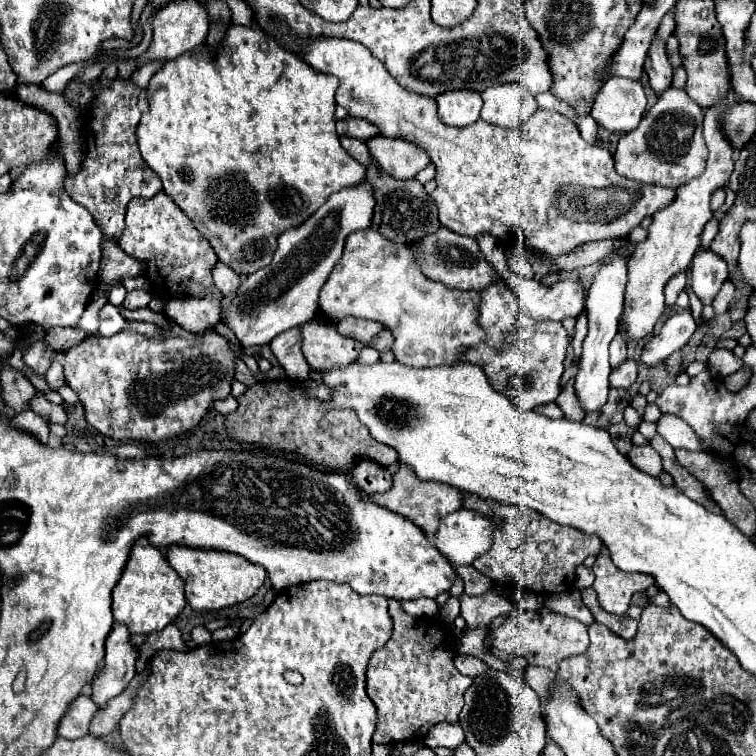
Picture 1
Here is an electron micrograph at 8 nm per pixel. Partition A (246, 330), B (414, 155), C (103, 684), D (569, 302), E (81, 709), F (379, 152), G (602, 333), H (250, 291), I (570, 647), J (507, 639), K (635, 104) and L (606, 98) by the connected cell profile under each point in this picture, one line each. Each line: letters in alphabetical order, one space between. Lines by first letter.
A H
B F
C
D
E
G
I J
K L

